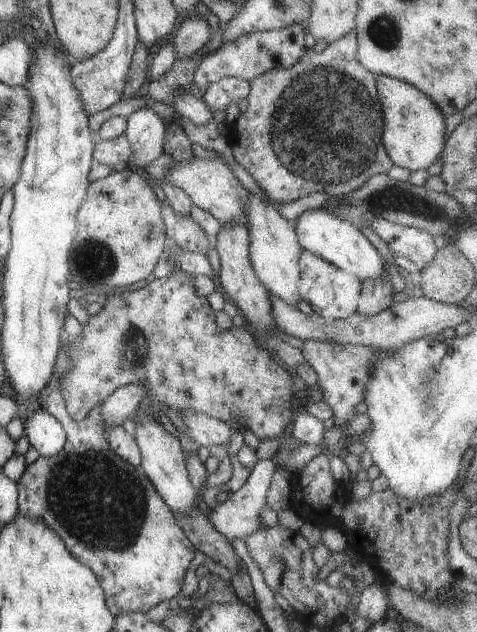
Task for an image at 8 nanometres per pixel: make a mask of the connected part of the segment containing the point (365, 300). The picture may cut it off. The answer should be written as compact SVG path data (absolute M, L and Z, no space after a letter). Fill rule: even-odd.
M388 274L382 279L368 280L362 284L357 313L375 316L393 304L394 295Z

